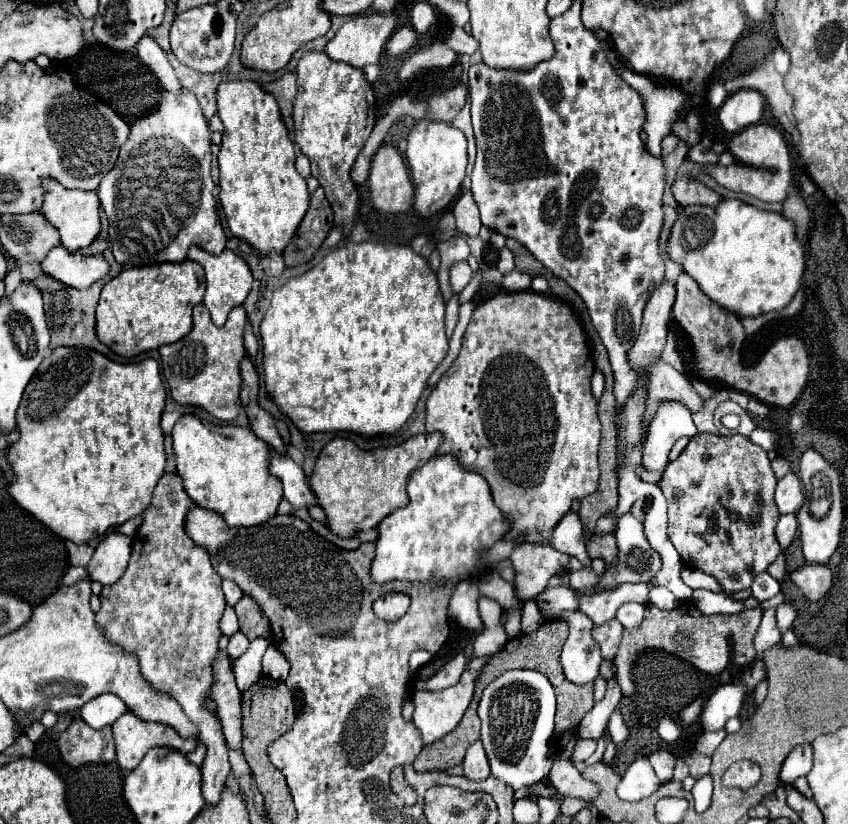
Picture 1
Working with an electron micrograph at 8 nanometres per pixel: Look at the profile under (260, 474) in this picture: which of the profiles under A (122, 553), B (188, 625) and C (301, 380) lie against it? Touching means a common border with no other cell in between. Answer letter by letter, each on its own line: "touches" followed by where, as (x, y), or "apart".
A: apart
B: touches (183, 487)
C: apart

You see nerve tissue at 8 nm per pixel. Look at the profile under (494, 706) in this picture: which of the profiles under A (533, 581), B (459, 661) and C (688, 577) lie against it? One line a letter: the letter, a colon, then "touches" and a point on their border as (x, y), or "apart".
A: apart
B: apart
C: apart

